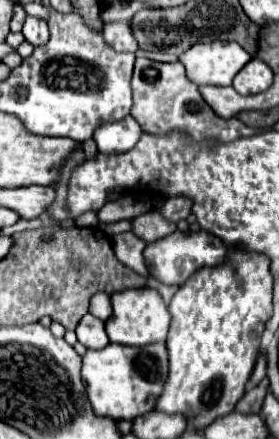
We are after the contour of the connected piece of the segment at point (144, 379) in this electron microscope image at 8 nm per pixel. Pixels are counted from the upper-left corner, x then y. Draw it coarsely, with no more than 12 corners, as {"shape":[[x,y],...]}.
{"shape":[[165,343],[83,355],[99,417],[149,413],[167,379]]}

